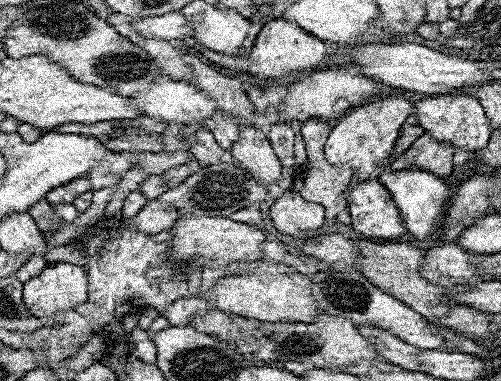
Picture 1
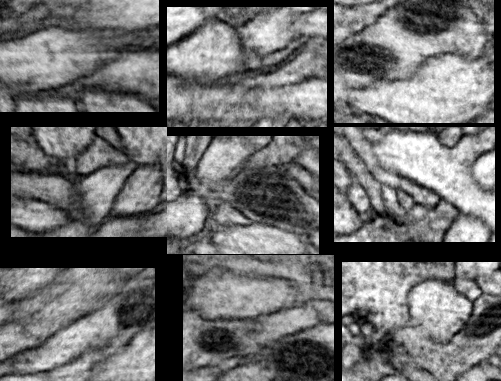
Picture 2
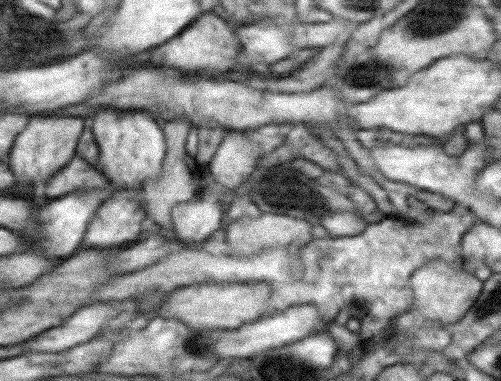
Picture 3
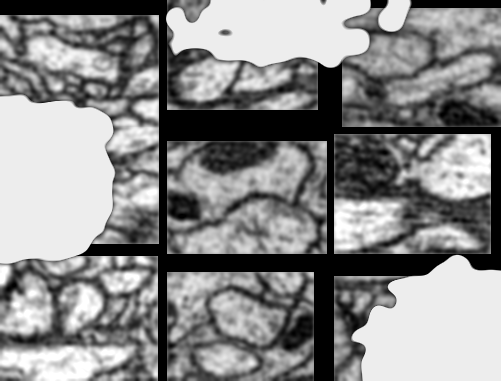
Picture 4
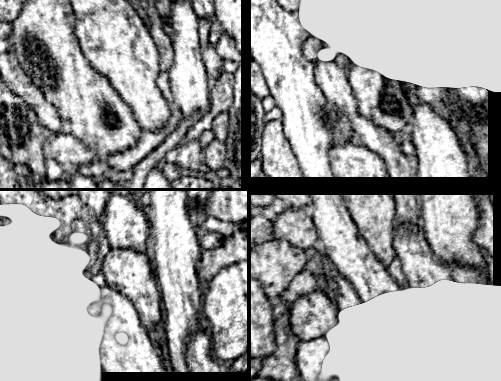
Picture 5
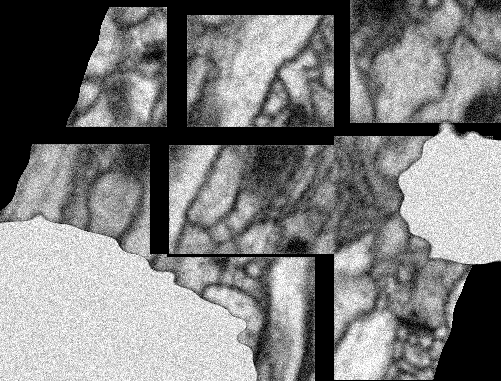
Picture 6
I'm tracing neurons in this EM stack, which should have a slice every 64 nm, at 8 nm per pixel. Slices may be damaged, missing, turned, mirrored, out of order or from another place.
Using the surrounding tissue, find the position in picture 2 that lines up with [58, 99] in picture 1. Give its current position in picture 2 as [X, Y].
[427, 101]

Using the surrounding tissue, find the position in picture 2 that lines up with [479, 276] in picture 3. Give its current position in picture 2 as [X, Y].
[468, 297]

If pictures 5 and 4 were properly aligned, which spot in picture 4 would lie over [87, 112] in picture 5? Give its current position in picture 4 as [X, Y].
[178, 187]

